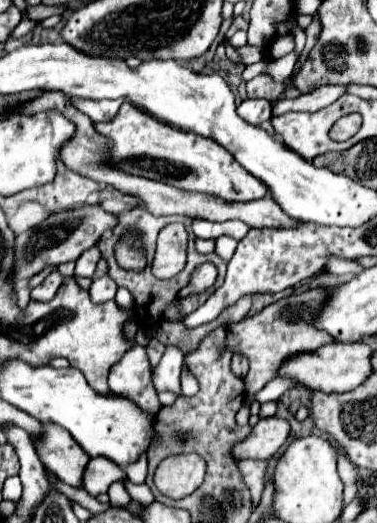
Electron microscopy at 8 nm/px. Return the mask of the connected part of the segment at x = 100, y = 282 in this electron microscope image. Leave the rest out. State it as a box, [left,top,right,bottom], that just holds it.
[90,275,116,303]

